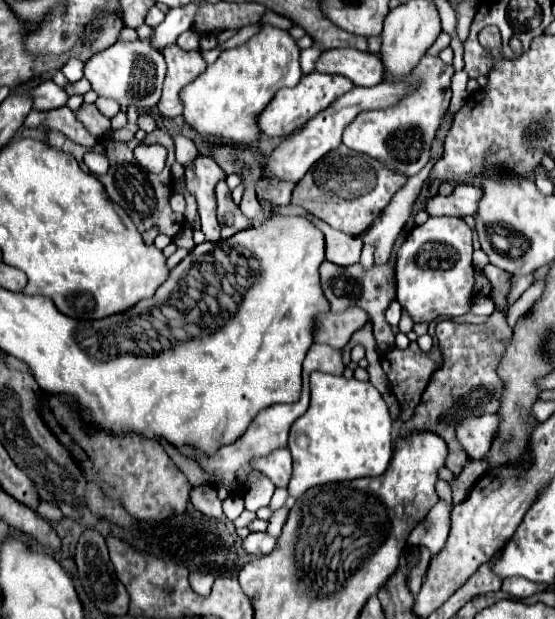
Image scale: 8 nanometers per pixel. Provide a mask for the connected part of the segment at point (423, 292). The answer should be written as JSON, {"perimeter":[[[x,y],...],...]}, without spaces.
{"perimeter":[[[430,216],[424,224],[416,226],[402,246],[396,252],[396,286],[398,286],[398,302],[410,314],[414,322],[438,320],[442,316],[458,318],[470,312],[472,306],[472,290],[474,290],[474,266],[472,266],[472,230],[462,218],[452,216]]]}

